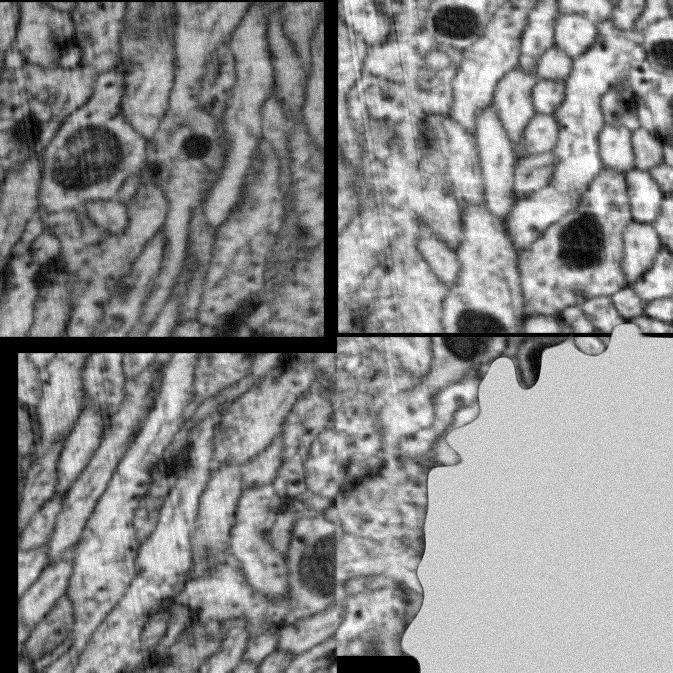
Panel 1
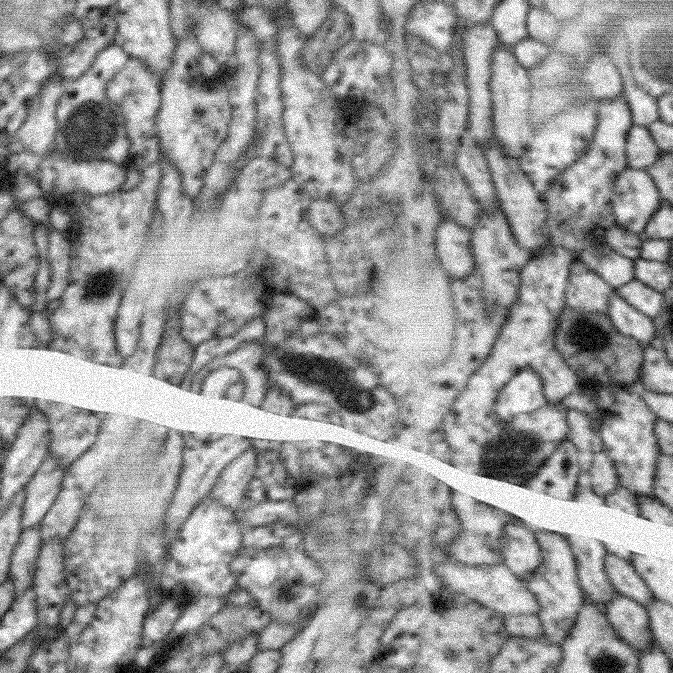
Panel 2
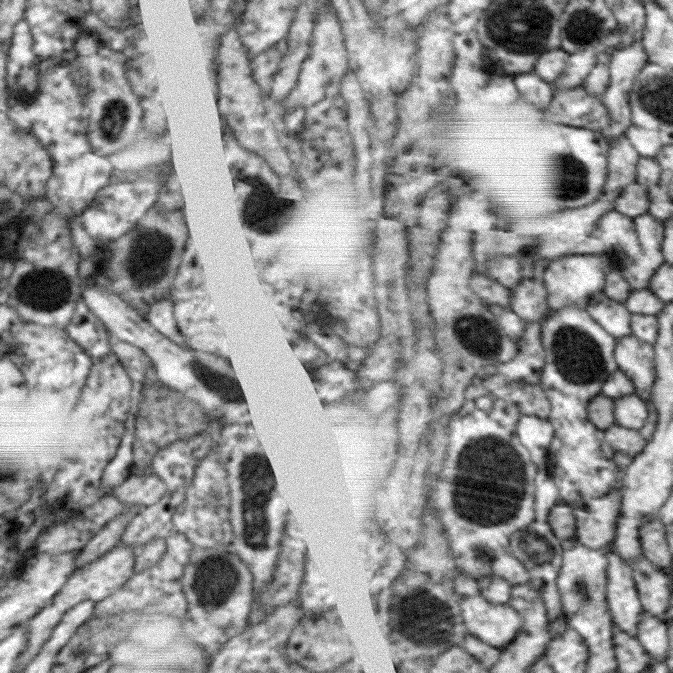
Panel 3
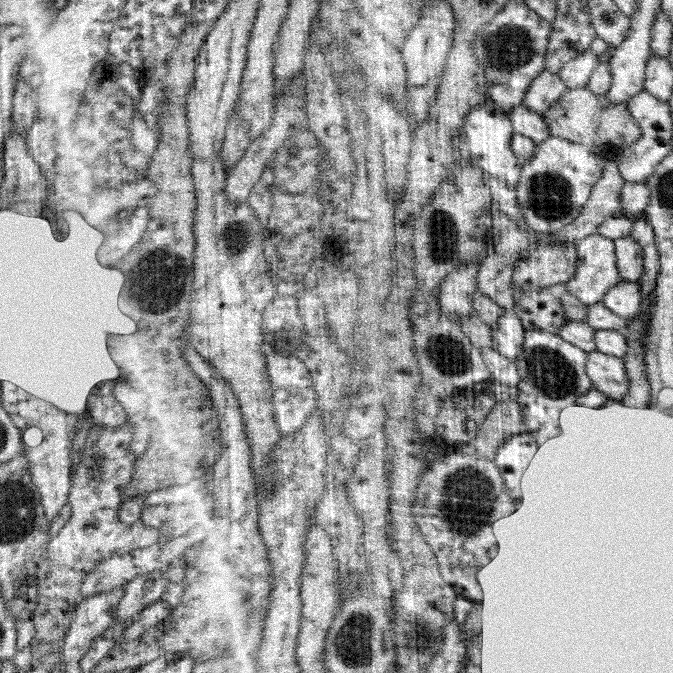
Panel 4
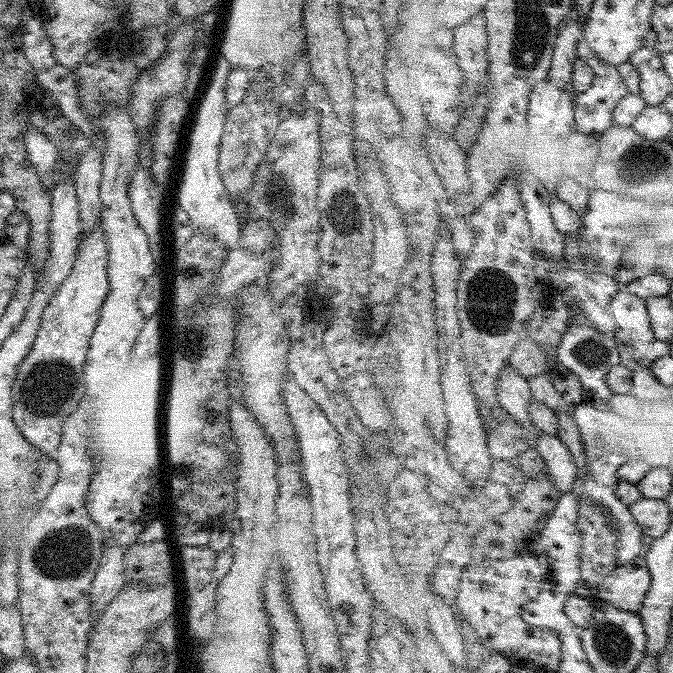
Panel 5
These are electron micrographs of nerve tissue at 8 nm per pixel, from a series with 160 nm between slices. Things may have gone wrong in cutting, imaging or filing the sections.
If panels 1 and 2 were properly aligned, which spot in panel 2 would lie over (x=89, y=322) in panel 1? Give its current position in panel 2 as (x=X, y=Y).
(x=110, y=293)

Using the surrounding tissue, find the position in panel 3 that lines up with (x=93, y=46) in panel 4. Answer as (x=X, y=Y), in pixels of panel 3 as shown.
(x=75, y=13)

